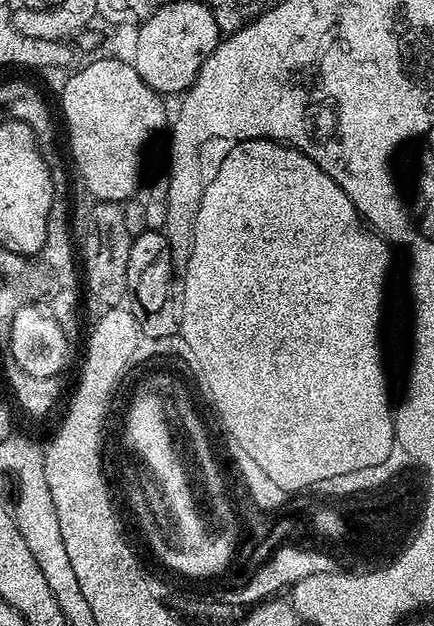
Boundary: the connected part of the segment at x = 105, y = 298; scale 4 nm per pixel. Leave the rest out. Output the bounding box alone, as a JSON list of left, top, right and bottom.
[78,203,134,308]

